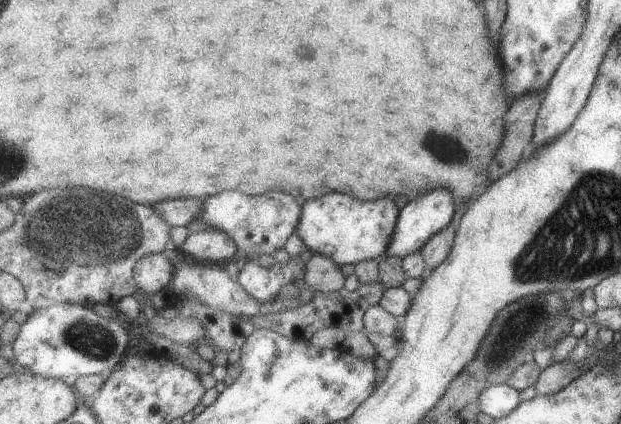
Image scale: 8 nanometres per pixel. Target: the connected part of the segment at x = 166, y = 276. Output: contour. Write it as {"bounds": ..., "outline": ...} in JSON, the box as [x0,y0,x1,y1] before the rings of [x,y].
{"bounds":[136,252,175,295],"outline":[[[165,252],[149,254],[137,264],[136,279],[149,295],[170,291],[175,265]]]}

